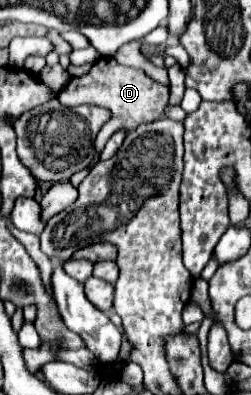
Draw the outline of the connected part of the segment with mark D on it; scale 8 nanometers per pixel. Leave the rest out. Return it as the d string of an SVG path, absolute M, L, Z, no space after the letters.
M99 58L85 76L71 78L69 84L57 94L57 100L63 106L93 104L93 106L107 108L111 112L111 118L107 120L107 124L103 124L103 128L97 134L95 148L99 152L105 146L105 142L111 138L111 134L117 132L119 128L133 130L143 122L157 120L163 114L163 108L169 102L169 96L167 96L167 86L151 80L143 70L121 66L113 58Z

